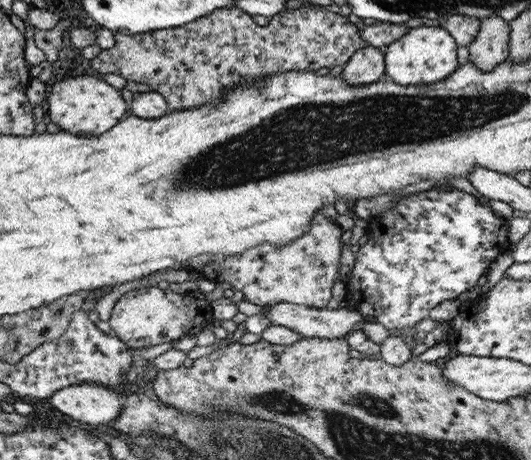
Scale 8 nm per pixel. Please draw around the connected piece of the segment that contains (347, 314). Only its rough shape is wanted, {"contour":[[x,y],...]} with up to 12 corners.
{"contour":[[264,306],[274,325],[302,338],[348,337],[363,315],[354,308]]}

